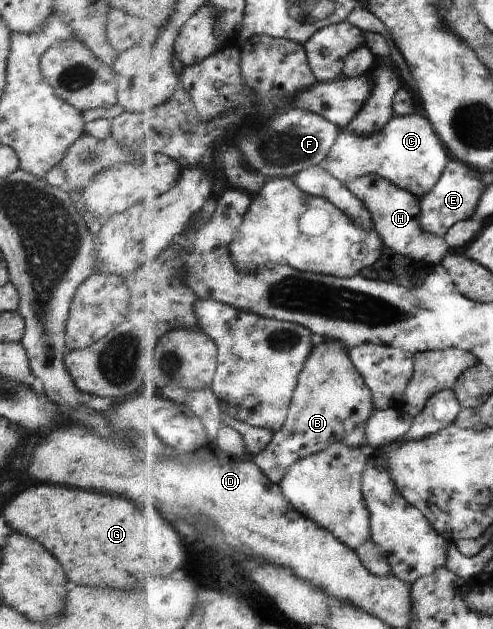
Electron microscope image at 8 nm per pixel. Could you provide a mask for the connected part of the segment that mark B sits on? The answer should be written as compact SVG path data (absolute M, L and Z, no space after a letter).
M319 339L316 348L305 364L303 373L300 375L300 382L294 394L288 422L281 431L275 434L269 447L255 456L254 462L272 482L280 484L288 471L298 461L328 449L335 442L342 441L350 446L359 447L361 450L370 451L366 431L369 420L376 410L372 389L366 384L365 378L350 359L350 350L339 339Z

